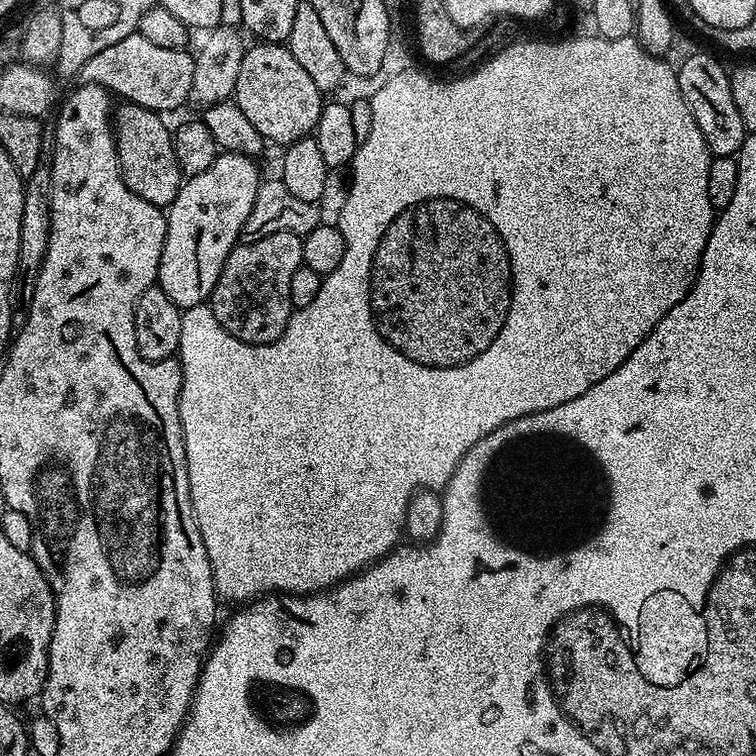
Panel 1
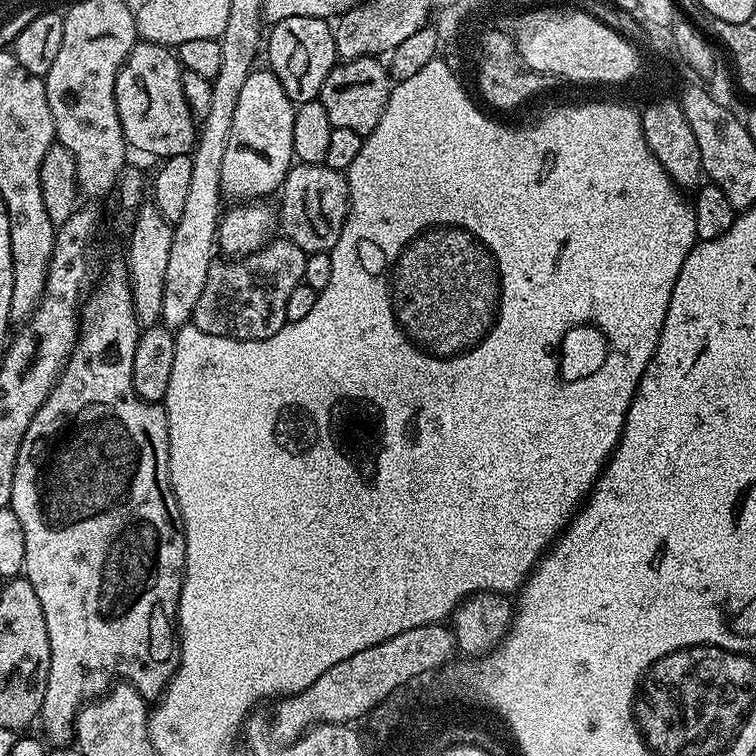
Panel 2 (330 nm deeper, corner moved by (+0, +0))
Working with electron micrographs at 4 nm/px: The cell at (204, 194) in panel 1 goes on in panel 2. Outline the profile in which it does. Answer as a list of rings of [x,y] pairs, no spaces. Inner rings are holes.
[[[252,71],[246,78],[238,97],[238,106],[234,109],[234,122],[230,125],[230,142],[226,142],[226,154],[222,157],[221,193],[229,196],[232,202],[256,202],[275,193],[284,183],[289,168],[294,163],[294,118],[296,108],[292,100],[282,90],[282,82],[270,71]]]

